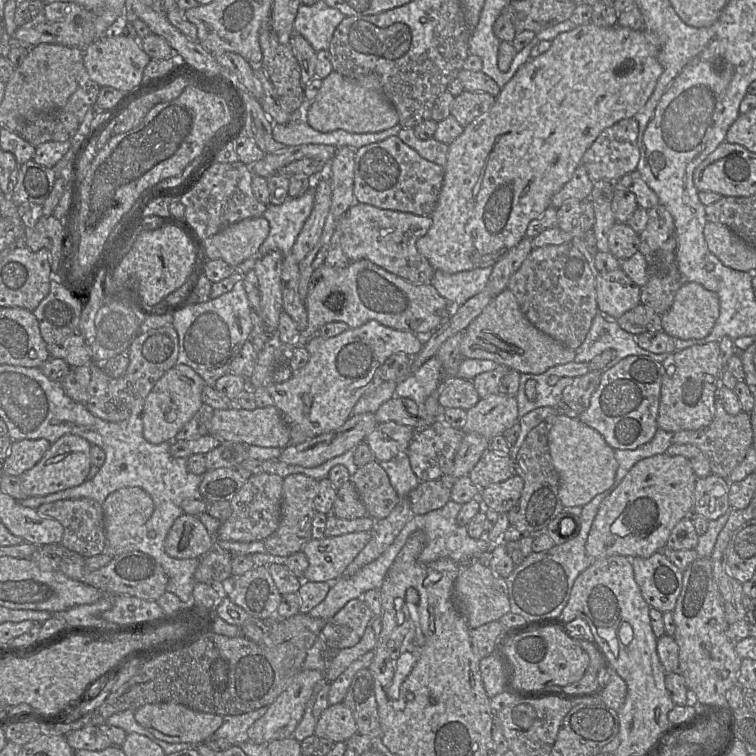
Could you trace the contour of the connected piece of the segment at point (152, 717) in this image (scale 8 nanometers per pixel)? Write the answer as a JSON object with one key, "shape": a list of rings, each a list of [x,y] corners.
{"shape":[[[161,702],[146,704],[134,712],[136,721],[156,738],[167,743],[202,744],[221,727],[223,716],[193,710],[182,704]]]}

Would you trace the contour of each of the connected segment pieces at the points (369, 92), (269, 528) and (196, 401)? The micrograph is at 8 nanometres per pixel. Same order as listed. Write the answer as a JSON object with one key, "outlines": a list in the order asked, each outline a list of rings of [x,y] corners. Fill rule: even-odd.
{"outlines":[[[[332,71],[322,79],[322,86],[307,112],[307,123],[319,132],[342,129],[350,133],[375,133],[398,122],[398,112],[385,96],[377,73],[351,78]]],[[[262,472],[252,475],[229,501],[232,514],[221,522],[217,532],[222,541],[253,542],[263,541],[278,527],[281,518],[282,477]]],[[[176,364],[168,370],[156,382],[144,402],[140,417],[145,440],[155,445],[172,442],[180,429],[203,405],[201,393],[205,385],[203,378],[187,365]]]]}

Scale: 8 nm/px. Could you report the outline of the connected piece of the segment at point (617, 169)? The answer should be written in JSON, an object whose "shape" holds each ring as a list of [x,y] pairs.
{"shape":[[[634,117],[624,118],[605,128],[585,151],[581,165],[586,169],[592,181],[618,181],[624,175],[637,169],[640,159],[638,147],[639,125]]]}

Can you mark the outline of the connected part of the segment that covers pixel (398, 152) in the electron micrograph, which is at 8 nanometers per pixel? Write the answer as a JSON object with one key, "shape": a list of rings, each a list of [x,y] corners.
{"shape":[[[390,136],[355,150],[353,192],[359,203],[418,216],[431,216],[443,179],[444,167],[422,158],[398,136]]]}

